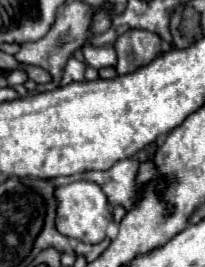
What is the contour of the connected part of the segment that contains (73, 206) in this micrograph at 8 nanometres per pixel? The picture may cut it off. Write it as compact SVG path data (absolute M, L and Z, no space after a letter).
M80 180L80 182L66 184L66 186L58 186L56 198L60 202L56 226L64 236L84 240L86 244L98 244L106 238L106 226L112 220L112 212L110 212L108 198L98 184L88 182L88 180Z

